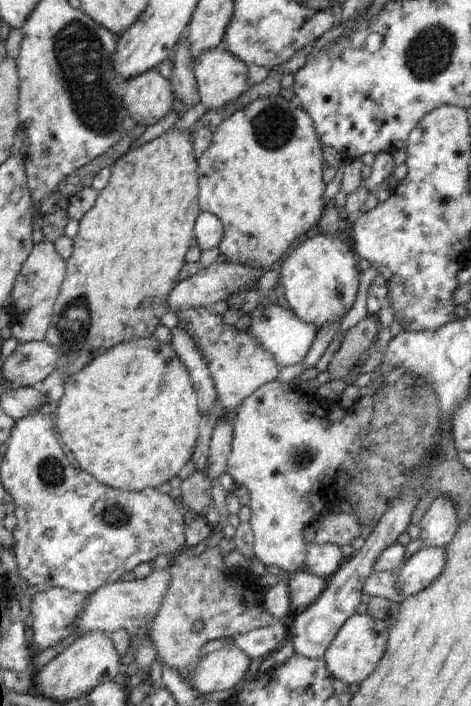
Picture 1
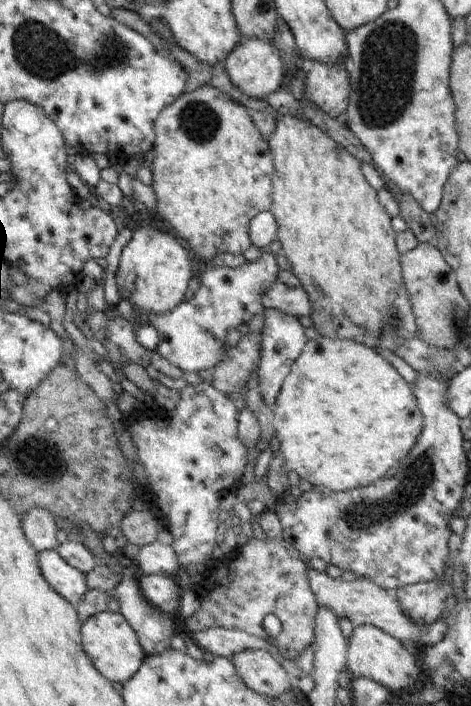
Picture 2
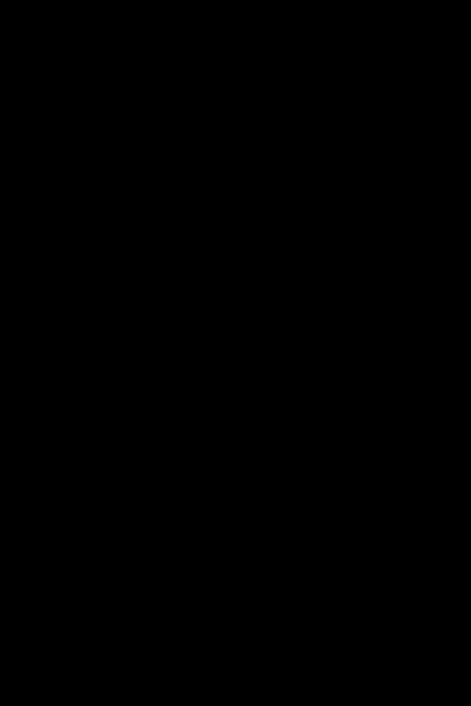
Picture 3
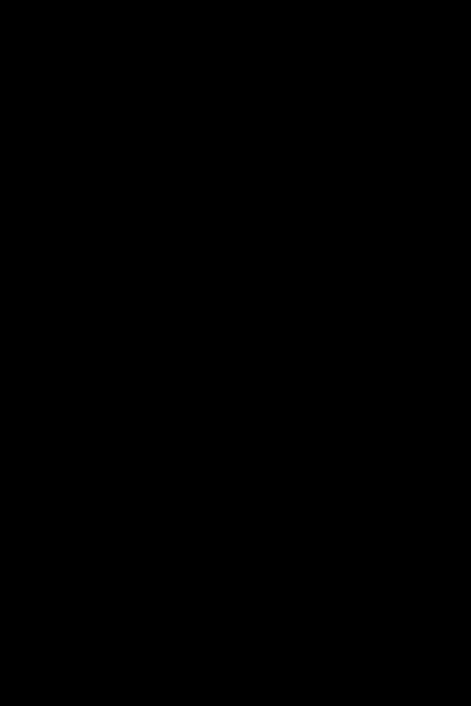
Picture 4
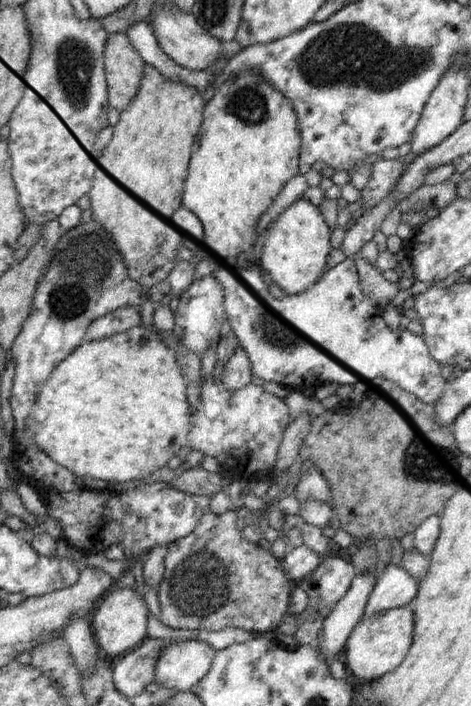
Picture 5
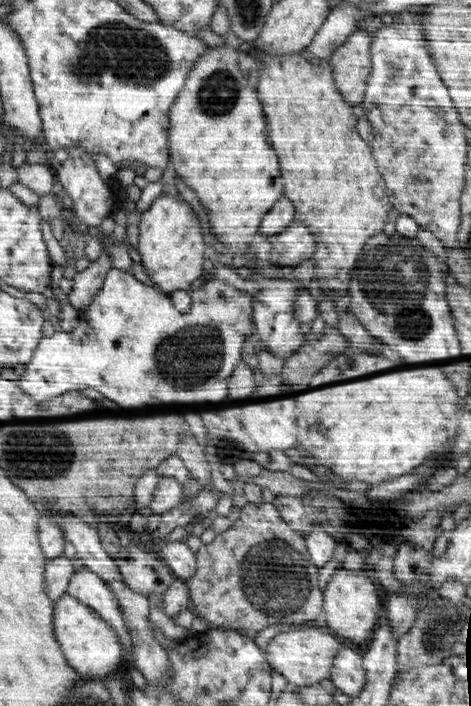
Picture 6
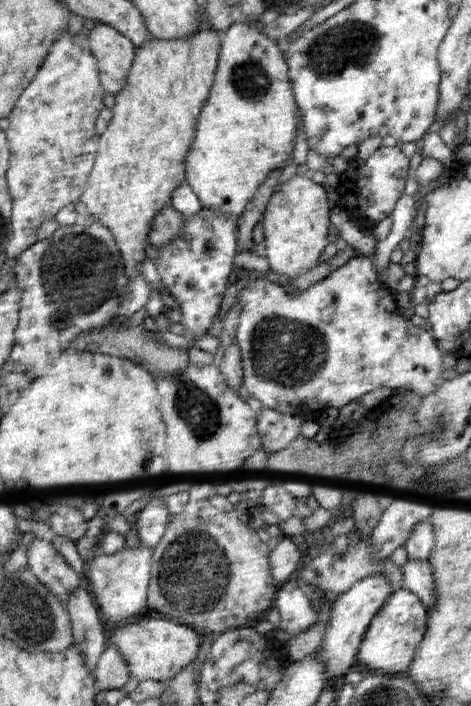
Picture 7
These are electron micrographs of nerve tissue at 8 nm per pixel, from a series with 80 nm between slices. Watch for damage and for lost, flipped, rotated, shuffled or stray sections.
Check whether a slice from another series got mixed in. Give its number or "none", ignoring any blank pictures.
none

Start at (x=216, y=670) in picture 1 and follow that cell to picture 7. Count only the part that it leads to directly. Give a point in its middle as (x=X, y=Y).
(x=154, y=650)

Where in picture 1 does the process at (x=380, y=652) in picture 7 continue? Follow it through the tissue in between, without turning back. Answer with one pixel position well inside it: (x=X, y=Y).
(x=358, y=649)

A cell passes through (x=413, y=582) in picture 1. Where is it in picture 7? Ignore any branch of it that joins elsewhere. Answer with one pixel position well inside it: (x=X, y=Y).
(x=351, y=615)

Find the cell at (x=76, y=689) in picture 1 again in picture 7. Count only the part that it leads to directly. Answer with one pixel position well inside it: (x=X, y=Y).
(x=121, y=582)

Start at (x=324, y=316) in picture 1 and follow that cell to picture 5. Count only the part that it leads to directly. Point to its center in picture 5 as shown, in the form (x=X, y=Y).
(x=296, y=254)

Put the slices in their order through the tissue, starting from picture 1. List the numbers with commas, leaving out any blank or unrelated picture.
1, 2, 5, 6, 7

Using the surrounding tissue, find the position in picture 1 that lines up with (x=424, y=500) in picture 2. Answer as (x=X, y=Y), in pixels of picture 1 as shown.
(x=46, y=500)

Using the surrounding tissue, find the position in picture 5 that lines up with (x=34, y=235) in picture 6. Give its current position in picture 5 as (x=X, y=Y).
(x=429, y=228)

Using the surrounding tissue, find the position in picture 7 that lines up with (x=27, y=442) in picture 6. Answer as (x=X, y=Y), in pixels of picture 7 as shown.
(x=442, y=474)

